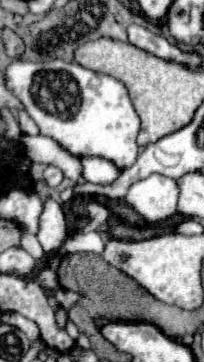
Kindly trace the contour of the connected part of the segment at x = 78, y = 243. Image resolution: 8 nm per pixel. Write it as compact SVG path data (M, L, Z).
M82 233L82 235L70 235L66 245L62 247L64 253L96 253L100 255L104 251L104 243L98 233Z

